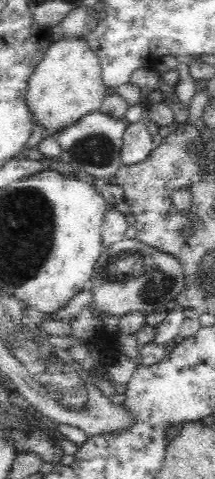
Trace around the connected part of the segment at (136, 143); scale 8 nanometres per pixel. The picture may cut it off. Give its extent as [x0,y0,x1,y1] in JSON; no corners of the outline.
[120,120,153,166]

